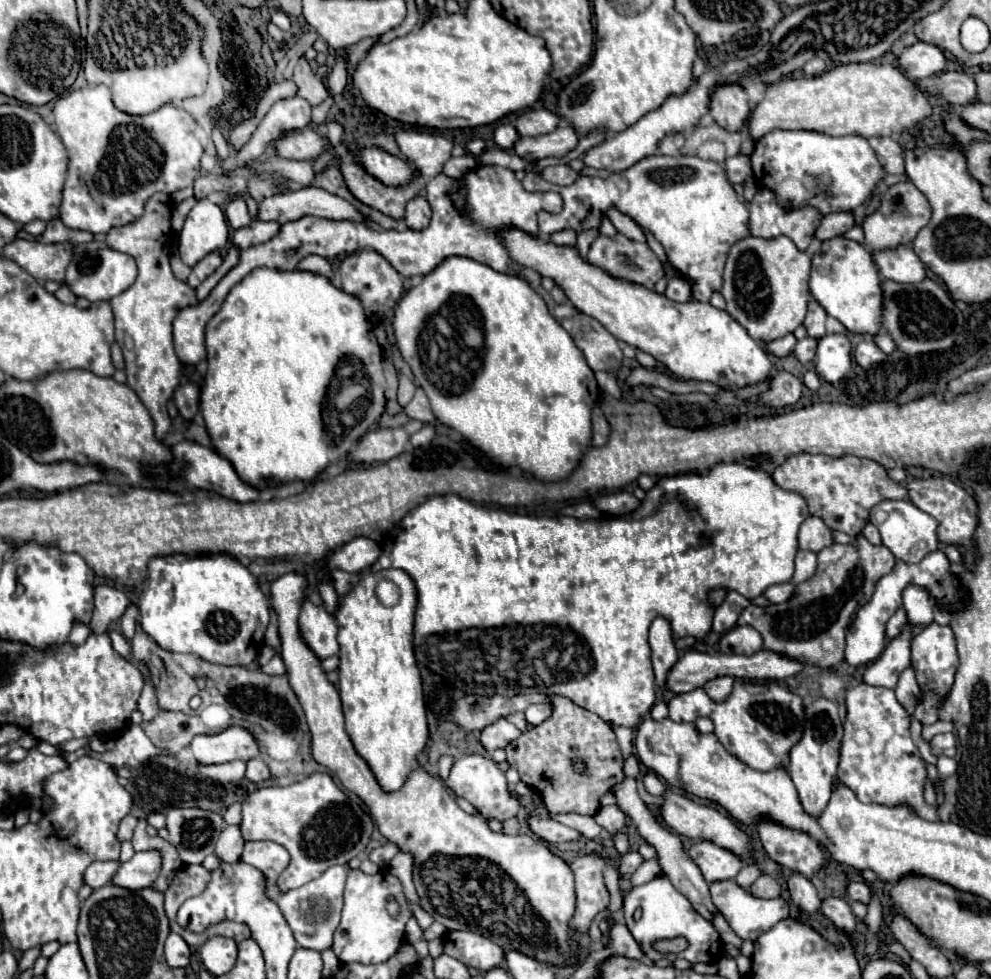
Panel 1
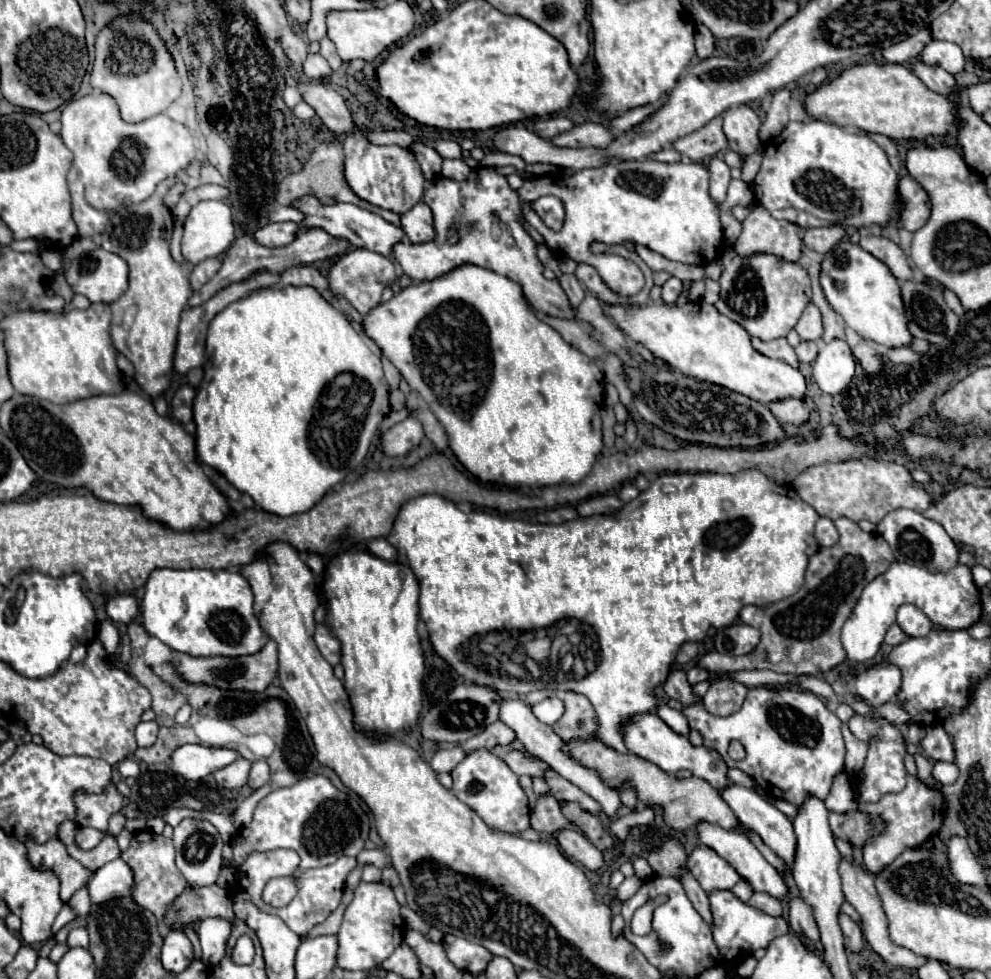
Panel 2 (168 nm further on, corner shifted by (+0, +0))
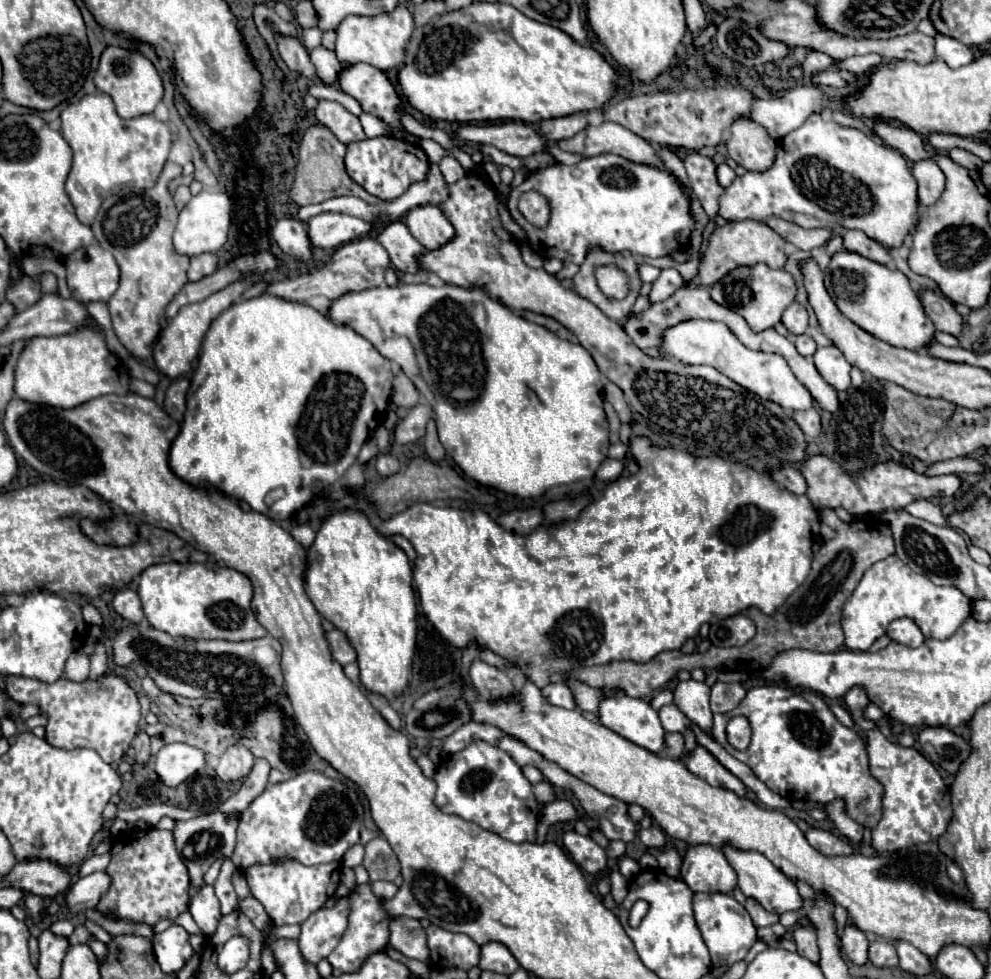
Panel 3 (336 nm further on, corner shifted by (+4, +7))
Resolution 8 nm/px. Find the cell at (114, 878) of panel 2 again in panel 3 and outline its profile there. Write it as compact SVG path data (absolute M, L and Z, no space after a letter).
M104 870L78 878L66 896L70 910L84 912L86 908L94 908L98 904L98 900L108 892L110 884L112 884L112 880L110 880L108 872L104 872Z

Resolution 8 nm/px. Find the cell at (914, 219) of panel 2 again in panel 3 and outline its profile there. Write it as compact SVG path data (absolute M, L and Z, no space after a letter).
M934 160L912 164L912 176L918 182L918 206L926 208L938 200L944 190L944 174Z

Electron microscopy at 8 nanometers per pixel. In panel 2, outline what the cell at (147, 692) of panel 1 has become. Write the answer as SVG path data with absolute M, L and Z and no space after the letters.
M140 723L136 727L136 743L138 747L152 747L156 743L156 733L158 733L158 723Z

